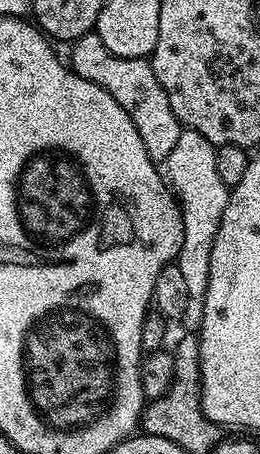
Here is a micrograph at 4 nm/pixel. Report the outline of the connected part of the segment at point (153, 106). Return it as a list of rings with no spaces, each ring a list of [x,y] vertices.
[[[93,30],[74,41],[70,48],[69,66],[73,71],[81,78],[89,78],[89,82],[101,86],[105,94],[113,94],[117,106],[121,106],[121,110],[133,118],[133,126],[137,126],[137,134],[141,134],[141,142],[145,142],[149,158],[166,162],[169,154],[173,154],[173,146],[177,146],[181,125],[173,114],[173,106],[169,106],[169,98],[165,98],[165,90],[161,90],[161,82],[157,82],[157,74],[153,74],[150,59],[121,58],[105,50],[105,42],[101,42]]]

